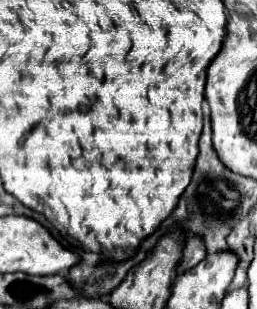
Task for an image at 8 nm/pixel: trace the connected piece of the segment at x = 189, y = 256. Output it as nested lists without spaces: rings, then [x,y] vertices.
[[[190,237],[182,249],[182,259],[178,261],[178,275],[188,271],[190,267],[194,267],[200,259],[204,259],[206,251],[204,251],[204,243],[200,237]]]

